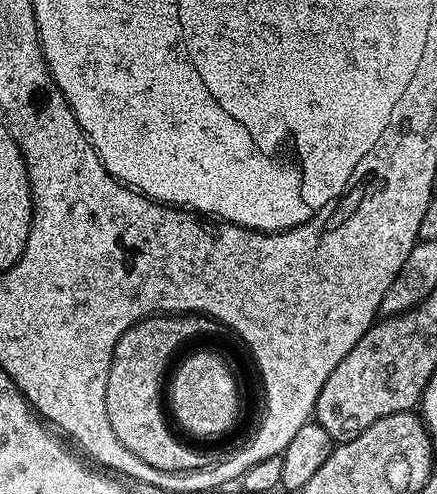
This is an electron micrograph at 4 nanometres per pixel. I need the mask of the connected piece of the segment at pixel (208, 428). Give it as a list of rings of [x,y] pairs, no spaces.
[[[200,351],[190,356],[175,371],[176,368],[171,372],[170,386],[166,391],[171,418],[180,422],[182,430],[200,439],[212,439],[215,435],[226,434],[240,415],[240,391],[236,388],[236,379],[231,369],[214,352]]]

